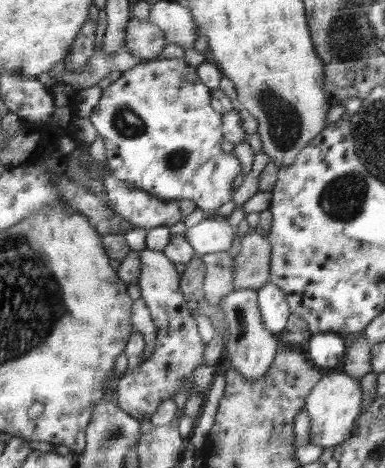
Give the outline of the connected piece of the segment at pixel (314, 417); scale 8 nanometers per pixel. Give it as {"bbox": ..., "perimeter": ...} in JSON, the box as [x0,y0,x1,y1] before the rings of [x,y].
{"bbox":[305,368,363,449],"perimeter":[[[340,368],[329,370],[328,373],[316,383],[315,389],[308,395],[305,409],[311,418],[311,440],[313,445],[320,445],[323,449],[335,447],[341,442],[347,442],[352,437],[356,427],[356,418],[362,413],[363,389],[359,389],[359,383],[353,376],[347,375]]]}

